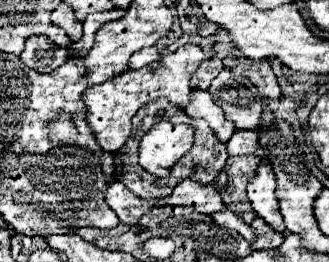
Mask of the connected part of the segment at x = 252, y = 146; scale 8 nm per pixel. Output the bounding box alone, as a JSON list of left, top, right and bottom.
[228,131,260,155]

